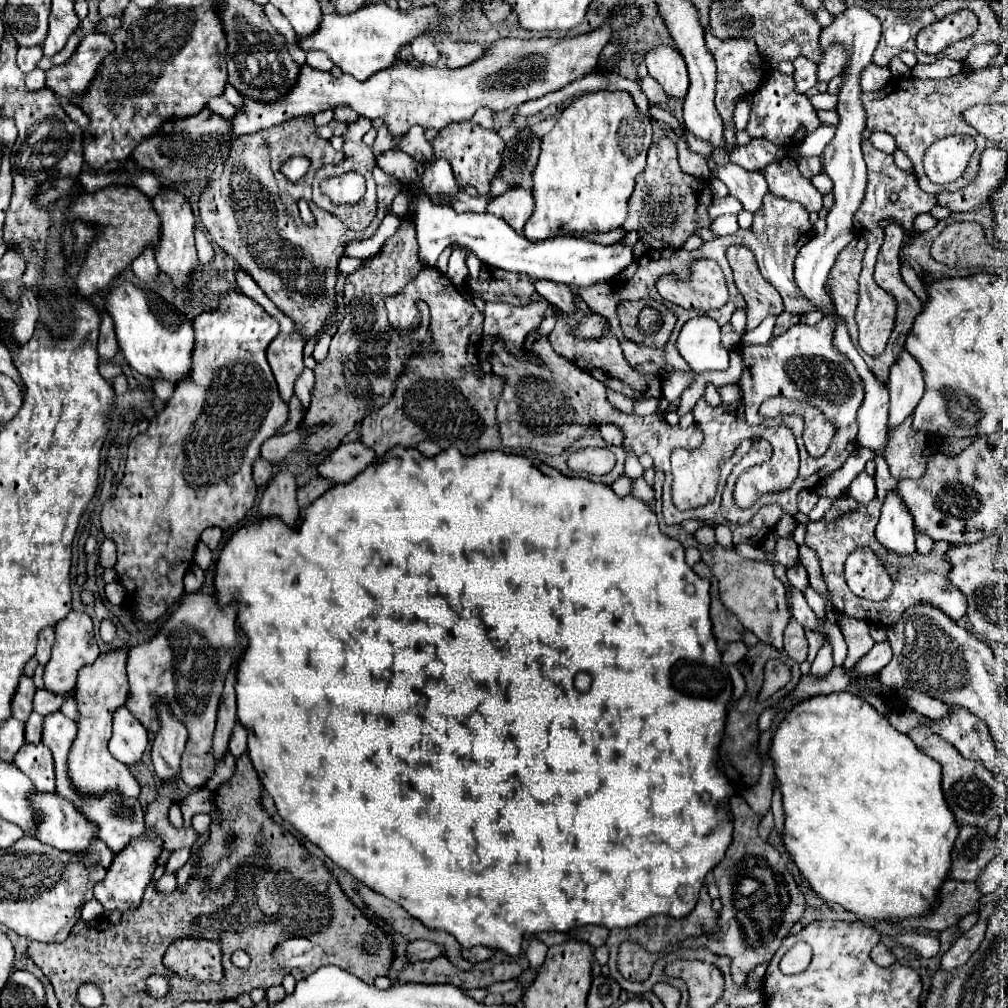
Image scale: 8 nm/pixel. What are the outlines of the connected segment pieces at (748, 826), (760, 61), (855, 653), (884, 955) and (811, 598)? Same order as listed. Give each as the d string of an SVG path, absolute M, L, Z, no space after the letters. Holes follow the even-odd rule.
M738 796L738 820L734 820L732 846L728 848L726 858L712 872L724 908L720 912L718 930L714 932L714 938L708 938L704 948L708 946L710 952L732 958L730 972L734 984L744 984L748 974L758 964L766 964L772 960L784 936L804 912L804 896L798 890L794 876L788 872L780 852L760 840L758 824L760 816L746 804L742 796ZM744 878L756 878L758 882L758 888L756 892L752 892L752 896L744 896L738 890Z
M706 30L706 46L714 52L716 64L718 64L718 84L716 84L716 108L724 120L724 144L728 150L736 146L736 128L734 128L734 108L738 104L738 98L754 94L754 90L760 88L760 84L766 80L766 76L772 72L770 62L766 62L752 38L716 38L710 30Z
M840 616L838 626L840 626L840 630L844 634L844 640L848 644L848 656L846 656L844 668L852 670L858 664L858 660L872 650L874 640L868 634L868 624L864 620L860 620L860 618Z
M879 942L871 951L870 957L880 967L889 967L897 960L891 950Z
M808 588L808 590L804 592L804 596L806 596L810 608L816 612L816 616L818 616L820 620L824 620L824 618L826 618L826 612L824 612L824 600L822 600L822 596L820 596L814 588Z

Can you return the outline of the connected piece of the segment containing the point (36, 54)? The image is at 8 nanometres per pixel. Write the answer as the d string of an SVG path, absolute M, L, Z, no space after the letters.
M20 46L18 48L18 66L24 74L30 74L38 66L40 58L42 58L42 48L40 46L36 46L36 48Z

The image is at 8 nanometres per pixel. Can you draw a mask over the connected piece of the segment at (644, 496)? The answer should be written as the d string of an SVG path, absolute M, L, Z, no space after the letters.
M638 478L638 480L634 480L632 494L634 494L634 496L638 496L640 500L644 500L646 504L650 504L650 506L654 508L654 504L656 504L654 490L652 490L652 486L648 486L648 484L646 484L646 480L644 480L644 478Z

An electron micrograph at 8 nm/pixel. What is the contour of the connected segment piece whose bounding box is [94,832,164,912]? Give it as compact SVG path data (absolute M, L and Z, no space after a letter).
M144 832L140 838L132 840L122 852L118 852L114 856L106 878L94 886L94 896L96 896L96 900L102 902L104 912L112 912L112 910L122 910L124 912L128 908L138 906L146 886L152 880L152 874L156 870L156 860L162 854L162 848L164 848L162 840L156 834Z

